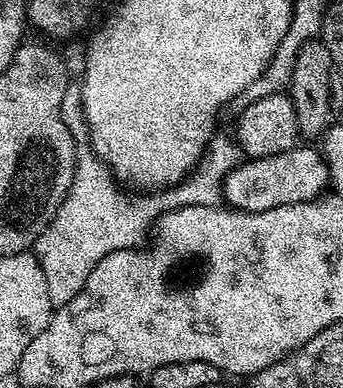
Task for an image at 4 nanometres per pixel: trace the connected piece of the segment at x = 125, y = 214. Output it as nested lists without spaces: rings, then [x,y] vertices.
[[[210,142],[200,166],[176,184],[178,195],[174,199],[174,192],[169,189],[161,189],[156,193],[120,195],[117,192],[117,180],[93,148],[88,145],[78,146],[77,164],[69,192],[35,244],[35,254],[41,262],[43,277],[47,277],[47,297],[51,297],[54,308],[67,305],[71,297],[85,288],[87,277],[91,277],[91,269],[95,269],[103,257],[116,251],[136,248],[140,244],[137,242],[145,234],[150,234],[151,228],[165,214],[170,204],[173,207],[216,207],[222,202],[225,176],[242,163],[243,152],[236,142],[217,142]]]

